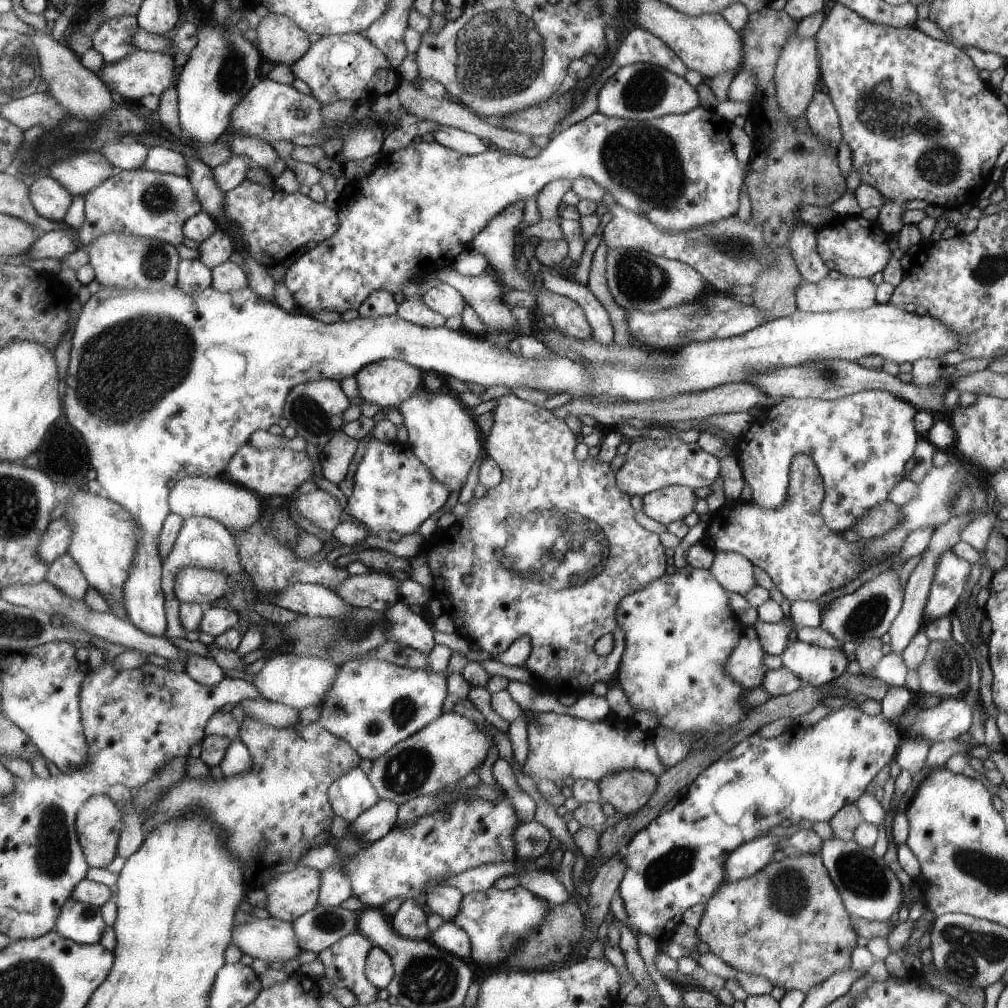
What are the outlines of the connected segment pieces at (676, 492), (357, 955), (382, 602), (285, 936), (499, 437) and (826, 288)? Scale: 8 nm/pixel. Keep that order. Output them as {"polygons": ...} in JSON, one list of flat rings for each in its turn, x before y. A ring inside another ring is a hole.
{"polygons":[[[668,485,643,496,643,511,664,525,684,519,694,511,694,490,682,485]],[[356,930,318,953,317,957,325,966,323,974,333,986,351,990,359,1005,374,1002,380,990,366,976,365,960,371,947,372,943]],[[370,571,364,575,350,575,332,590,352,606,384,613,400,600,399,582,388,573]],[[274,917,266,919,252,919,249,923,236,925,232,943,236,944,244,955,260,958,266,962,286,962,297,958,302,951,299,940,290,921,283,921]],[[512,392,496,399,496,406,492,408,493,425,490,434,486,436,485,442,486,454,492,457,496,464,502,468,503,478,500,484,489,488,484,497,479,500,472,498,467,502,469,511,466,516,427,540,427,544,417,554,426,552,428,554,428,566,433,576,433,586,437,612,446,614,454,621,455,632,465,637,468,642,475,643,481,650,486,650,492,655,500,654,508,650,509,646,518,640,524,634,531,638,531,653,527,668,532,677,538,683,546,688,550,694,560,697,565,694,575,694,579,698,590,695,590,689,594,685,611,685,615,683,618,677,619,664,623,658,623,652,626,648,626,631,618,624,616,620,616,608,622,597,643,589,646,585,652,584,657,578,660,578,666,572,666,554,664,554,664,545,657,533,644,530,640,524,634,520,634,508,630,504,630,495,624,494,616,486,616,474,610,468,610,464,604,464,596,457,588,455,585,460,578,460,574,455,574,448,580,440,578,436,570,430,564,419,558,418,552,412,551,406,542,407,539,404,532,403,522,398,517,392],[470,574,473,580,470,584,463,582,464,576],[604,634,614,634,615,645,610,655,601,656,596,654,594,644]],[[826,276,820,281,808,282,803,278,797,294,797,306,798,309,807,313,865,309,876,303,877,288,870,279,843,276,836,280]]]}

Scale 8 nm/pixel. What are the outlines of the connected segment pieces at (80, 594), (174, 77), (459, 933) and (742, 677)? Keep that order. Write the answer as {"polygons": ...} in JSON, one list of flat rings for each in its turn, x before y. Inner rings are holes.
{"polygons":[[[70,553,63,554,54,562,45,581,50,581,59,586,67,595,80,600,86,598,90,586,92,587,84,569,80,566,76,557]],[[136,50,116,64,107,64,100,76,111,90,122,94,128,102,138,103,147,94,160,96,167,88,175,86,178,82,178,69,173,57,172,54]],[[444,921,438,930,431,933,432,943,435,943,441,950,456,954,466,961,471,960,471,940,468,933,457,926,454,921]],[[744,635,740,637,739,644,728,657,727,673,745,689,762,687,768,671,762,663,765,655,759,640]]]}

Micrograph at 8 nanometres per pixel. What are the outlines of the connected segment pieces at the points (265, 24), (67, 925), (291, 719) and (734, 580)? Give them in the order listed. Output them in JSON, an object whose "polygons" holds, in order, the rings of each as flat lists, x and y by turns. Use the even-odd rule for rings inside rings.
{"polygons":[[[269,13,262,18,256,29,257,46,266,61,289,67,308,52,310,40,291,18]],[[72,898,64,905,56,931,64,938,94,944,103,942,108,925,101,907]],[[242,699,246,715,260,719,275,727,295,725,300,722,297,708,269,701,268,699]],[[715,551,714,563,710,570,730,592,744,596,757,585,754,579,754,563,740,553]]]}

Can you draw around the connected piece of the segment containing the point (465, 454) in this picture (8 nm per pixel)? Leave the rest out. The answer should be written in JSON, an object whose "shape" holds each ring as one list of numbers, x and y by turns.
{"shape":[[425,388,418,389,408,400,401,402,398,410,402,413,403,424,408,431,407,444,413,448,416,456,452,492,460,491,482,450,482,436,470,410,450,394,440,394,439,390,429,393]]}

